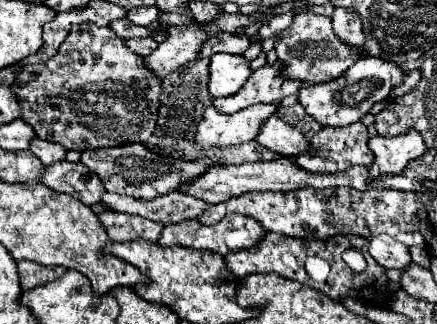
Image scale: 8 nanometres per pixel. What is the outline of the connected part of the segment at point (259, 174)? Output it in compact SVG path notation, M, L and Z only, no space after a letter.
M276 158L270 162L252 162L252 164L240 164L240 166L210 166L202 176L196 180L190 180L190 184L182 184L178 188L180 192L194 196L198 200L204 200L208 204L218 204L222 200L228 200L232 196L248 194L248 192L286 192L286 190L298 190L298 188L332 188L332 186L350 186L356 190L368 190L368 188L394 188L394 190L412 190L412 182L408 180L406 172L396 176L382 176L376 182L368 182L368 168L364 166L352 166L346 172L340 174L312 174L298 166L294 166L288 158Z

